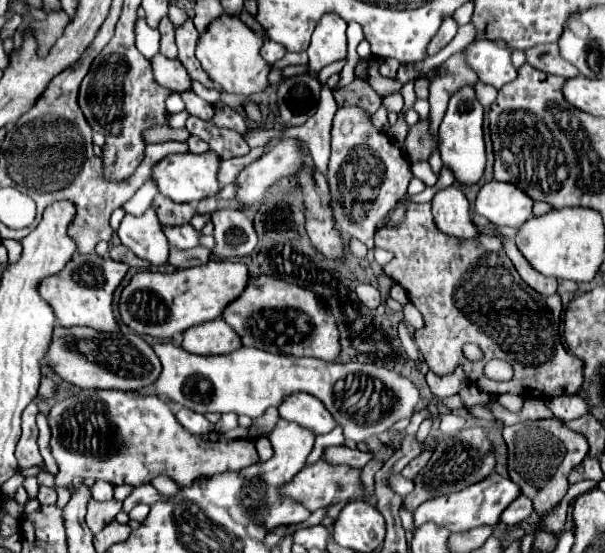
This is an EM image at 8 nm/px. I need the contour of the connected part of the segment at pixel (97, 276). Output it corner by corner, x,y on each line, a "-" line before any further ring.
97,253
91,255
73,255
71,263
51,279
43,281
41,295
53,307
57,321
63,327
93,327
101,333
115,333
119,331
119,323
113,313
113,293
121,285
129,271
129,265
119,261
111,261
109,257
99,257

